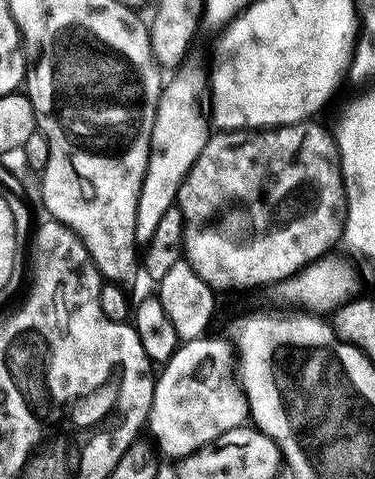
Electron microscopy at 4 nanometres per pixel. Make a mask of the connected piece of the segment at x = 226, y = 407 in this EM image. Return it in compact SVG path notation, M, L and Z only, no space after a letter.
M204 335L182 342L174 355L158 370L147 425L149 433L151 429L155 436L154 444L162 456L164 453L174 459L188 457L201 446L225 435L225 431L233 431L244 424L242 384L232 370L231 373L227 370L226 343L219 337L211 336Z

